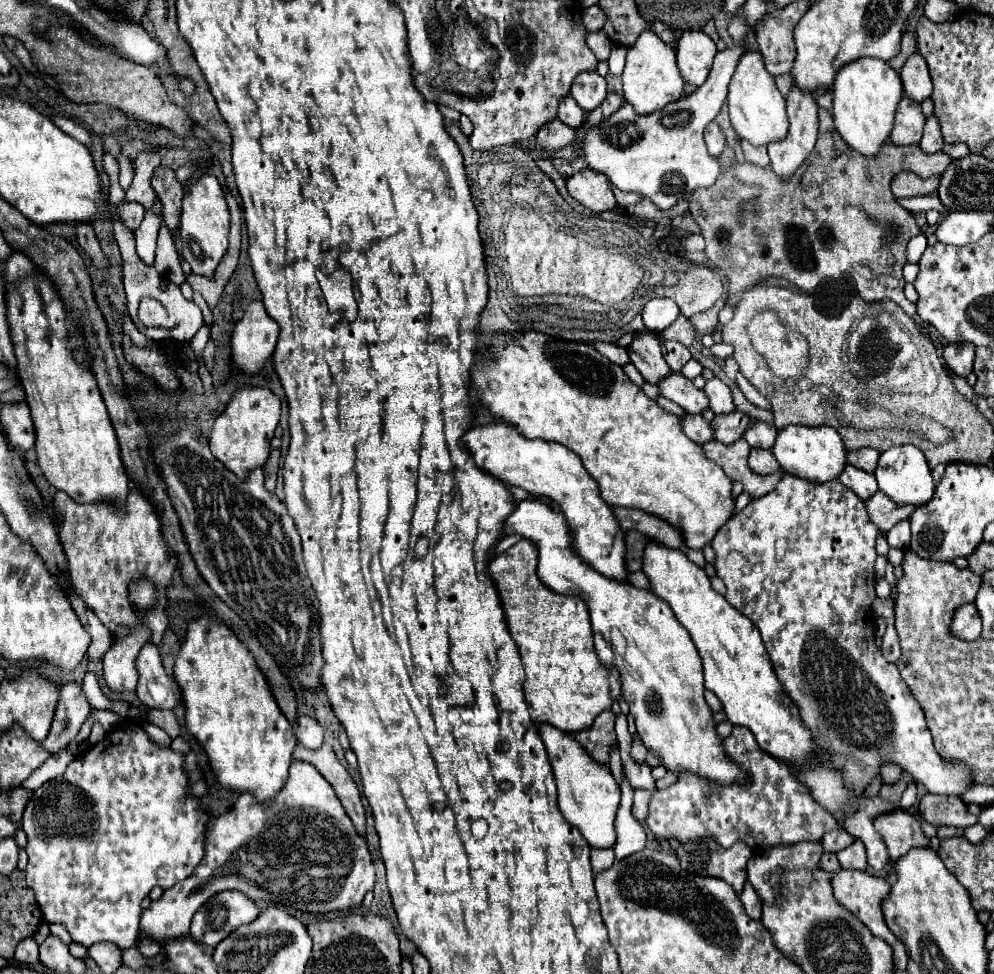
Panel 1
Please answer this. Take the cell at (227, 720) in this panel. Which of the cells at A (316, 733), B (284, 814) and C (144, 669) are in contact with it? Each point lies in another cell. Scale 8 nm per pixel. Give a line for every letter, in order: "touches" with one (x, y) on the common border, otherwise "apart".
A: touches (295, 734)
B: touches (275, 793)
C: touches (180, 688)

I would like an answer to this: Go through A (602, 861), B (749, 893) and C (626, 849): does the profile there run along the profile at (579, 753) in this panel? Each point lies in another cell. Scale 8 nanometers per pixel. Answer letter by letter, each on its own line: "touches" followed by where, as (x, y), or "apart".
A: touches (602, 848)
B: apart
C: touches (616, 816)

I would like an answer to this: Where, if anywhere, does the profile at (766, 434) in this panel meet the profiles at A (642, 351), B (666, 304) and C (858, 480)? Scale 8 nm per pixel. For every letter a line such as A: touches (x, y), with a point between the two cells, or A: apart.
A: apart
B: apart
C: apart

